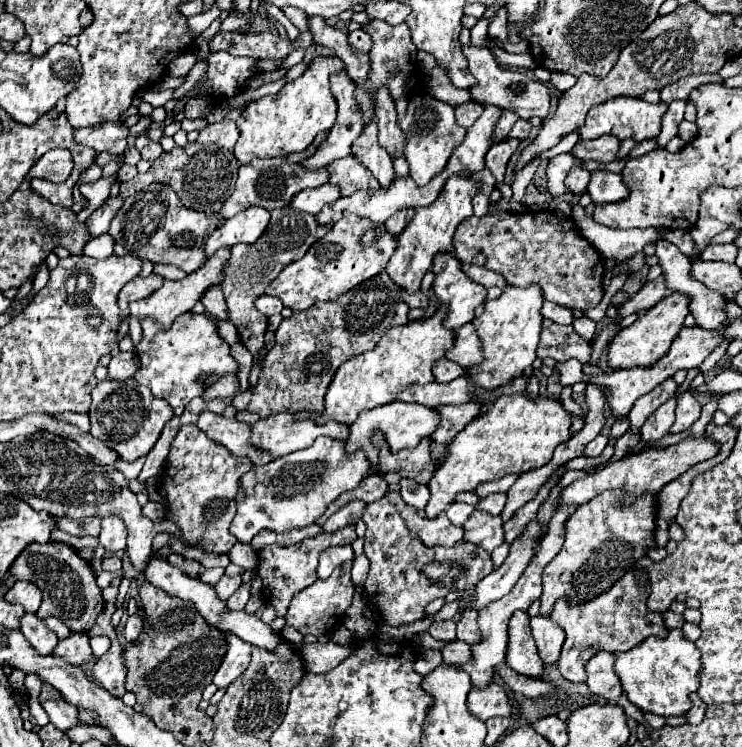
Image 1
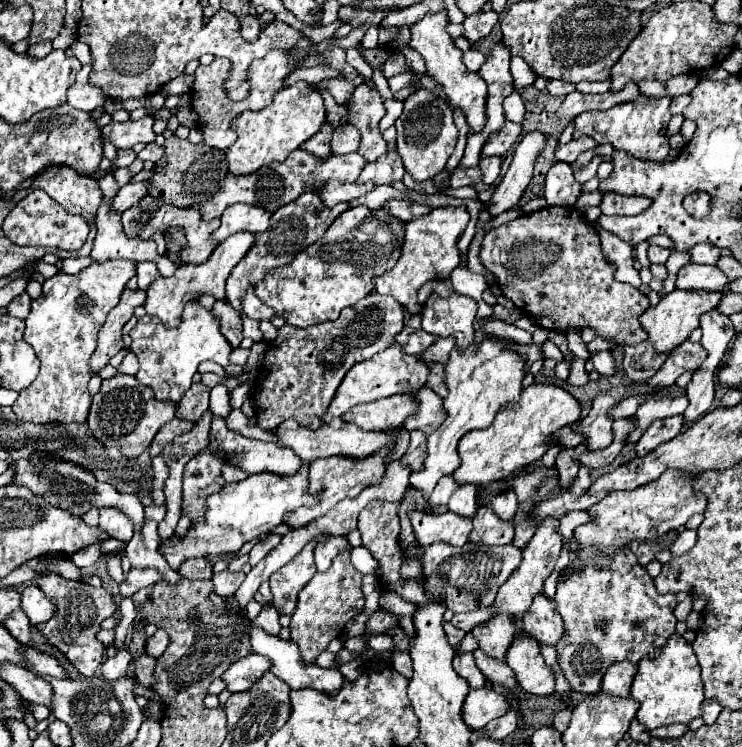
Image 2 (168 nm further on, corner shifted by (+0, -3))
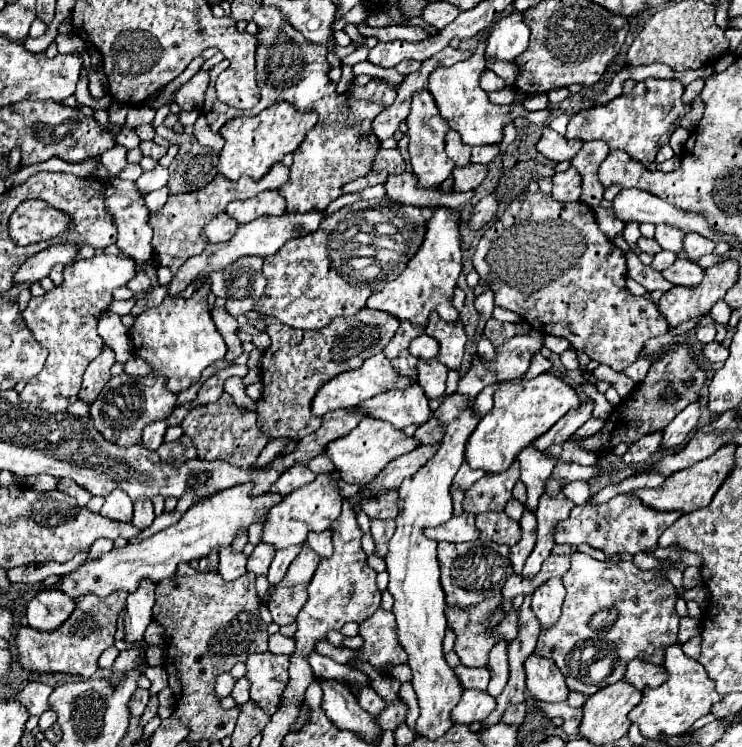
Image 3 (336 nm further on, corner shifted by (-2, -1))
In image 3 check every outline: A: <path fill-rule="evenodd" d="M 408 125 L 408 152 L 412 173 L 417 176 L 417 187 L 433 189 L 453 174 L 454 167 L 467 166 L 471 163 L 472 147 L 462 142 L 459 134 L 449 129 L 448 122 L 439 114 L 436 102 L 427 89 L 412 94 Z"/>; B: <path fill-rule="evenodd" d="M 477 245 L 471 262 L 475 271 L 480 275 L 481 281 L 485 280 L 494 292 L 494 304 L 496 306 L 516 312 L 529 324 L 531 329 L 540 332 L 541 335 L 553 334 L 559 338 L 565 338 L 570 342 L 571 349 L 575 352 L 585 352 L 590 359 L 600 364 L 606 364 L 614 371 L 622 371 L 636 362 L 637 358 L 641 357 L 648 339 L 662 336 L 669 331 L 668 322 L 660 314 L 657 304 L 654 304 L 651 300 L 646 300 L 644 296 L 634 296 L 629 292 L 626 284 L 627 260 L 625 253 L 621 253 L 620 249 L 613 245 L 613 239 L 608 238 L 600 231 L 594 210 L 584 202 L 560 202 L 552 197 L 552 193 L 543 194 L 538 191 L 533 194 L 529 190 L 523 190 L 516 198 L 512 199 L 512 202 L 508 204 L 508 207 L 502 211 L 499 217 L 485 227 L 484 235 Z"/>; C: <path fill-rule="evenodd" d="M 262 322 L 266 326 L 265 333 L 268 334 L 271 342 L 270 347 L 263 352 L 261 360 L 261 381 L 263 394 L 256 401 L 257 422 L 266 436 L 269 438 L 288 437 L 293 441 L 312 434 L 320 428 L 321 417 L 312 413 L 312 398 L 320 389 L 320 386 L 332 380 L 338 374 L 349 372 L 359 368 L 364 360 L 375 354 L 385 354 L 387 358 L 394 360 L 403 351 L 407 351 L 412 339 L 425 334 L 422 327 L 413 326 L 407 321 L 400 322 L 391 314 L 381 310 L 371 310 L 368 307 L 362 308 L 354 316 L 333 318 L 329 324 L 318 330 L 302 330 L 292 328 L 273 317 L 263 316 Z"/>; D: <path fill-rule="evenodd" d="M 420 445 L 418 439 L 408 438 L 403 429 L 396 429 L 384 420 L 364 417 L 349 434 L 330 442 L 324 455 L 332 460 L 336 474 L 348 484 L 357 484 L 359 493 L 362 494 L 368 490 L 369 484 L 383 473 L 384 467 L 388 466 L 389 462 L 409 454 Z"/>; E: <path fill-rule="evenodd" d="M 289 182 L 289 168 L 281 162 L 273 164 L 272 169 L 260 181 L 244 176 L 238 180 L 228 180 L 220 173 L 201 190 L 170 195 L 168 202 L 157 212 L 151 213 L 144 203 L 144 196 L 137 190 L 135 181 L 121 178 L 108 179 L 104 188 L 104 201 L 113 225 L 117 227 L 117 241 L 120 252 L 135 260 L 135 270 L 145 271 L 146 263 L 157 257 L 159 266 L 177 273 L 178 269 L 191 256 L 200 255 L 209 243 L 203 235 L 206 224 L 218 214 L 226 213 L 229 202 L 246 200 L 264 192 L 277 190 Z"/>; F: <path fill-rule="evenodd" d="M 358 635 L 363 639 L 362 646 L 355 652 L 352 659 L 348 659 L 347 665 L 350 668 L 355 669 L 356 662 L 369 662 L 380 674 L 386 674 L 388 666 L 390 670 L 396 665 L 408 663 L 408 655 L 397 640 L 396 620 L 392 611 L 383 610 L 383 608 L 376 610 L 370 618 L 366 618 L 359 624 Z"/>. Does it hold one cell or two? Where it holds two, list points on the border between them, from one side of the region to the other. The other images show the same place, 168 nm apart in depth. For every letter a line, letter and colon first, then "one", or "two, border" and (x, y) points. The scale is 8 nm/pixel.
A: two, border (449, 129), (444, 135), (443, 150), (455, 166)
B: one
C: two, border (400, 322), (395, 333), (381, 352)
D: one
E: two, border (150, 212), (147, 223), (152, 230), (150, 242), (154, 255)
F: one

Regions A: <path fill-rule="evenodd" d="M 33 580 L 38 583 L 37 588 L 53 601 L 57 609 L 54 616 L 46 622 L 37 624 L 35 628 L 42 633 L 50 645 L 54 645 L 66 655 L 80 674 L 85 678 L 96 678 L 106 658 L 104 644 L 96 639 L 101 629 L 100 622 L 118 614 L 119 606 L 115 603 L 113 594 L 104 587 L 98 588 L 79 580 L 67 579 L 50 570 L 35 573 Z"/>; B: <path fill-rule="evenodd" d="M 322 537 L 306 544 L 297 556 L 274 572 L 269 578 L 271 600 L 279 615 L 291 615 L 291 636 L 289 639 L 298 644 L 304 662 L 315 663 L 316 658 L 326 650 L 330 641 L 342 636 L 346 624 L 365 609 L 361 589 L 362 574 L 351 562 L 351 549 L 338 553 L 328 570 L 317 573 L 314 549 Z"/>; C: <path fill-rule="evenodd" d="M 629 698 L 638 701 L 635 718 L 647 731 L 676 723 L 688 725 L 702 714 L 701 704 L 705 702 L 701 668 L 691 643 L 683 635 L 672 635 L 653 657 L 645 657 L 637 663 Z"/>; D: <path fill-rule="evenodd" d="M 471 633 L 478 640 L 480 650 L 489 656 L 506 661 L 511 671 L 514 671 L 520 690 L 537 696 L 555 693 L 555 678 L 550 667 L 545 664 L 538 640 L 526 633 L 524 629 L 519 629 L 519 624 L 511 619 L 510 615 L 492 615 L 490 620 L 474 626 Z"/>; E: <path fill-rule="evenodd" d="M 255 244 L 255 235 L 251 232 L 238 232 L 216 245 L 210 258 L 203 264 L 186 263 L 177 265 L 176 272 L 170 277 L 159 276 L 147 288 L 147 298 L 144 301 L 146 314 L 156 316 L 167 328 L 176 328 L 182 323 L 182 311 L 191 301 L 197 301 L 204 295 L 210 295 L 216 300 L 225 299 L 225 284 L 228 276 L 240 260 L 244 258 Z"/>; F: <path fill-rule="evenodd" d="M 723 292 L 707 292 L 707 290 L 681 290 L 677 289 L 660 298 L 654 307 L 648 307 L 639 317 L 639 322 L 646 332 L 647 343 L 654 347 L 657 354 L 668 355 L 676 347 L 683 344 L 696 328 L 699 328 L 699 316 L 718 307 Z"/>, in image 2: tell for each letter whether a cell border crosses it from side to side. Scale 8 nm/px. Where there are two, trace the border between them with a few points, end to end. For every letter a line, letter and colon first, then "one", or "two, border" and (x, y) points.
A: one
B: two, border (316, 572), (297, 594), (294, 611), (290, 614)
C: one
D: two, border (518, 628), (507, 647), (504, 655), (505, 660)
E: one
F: one

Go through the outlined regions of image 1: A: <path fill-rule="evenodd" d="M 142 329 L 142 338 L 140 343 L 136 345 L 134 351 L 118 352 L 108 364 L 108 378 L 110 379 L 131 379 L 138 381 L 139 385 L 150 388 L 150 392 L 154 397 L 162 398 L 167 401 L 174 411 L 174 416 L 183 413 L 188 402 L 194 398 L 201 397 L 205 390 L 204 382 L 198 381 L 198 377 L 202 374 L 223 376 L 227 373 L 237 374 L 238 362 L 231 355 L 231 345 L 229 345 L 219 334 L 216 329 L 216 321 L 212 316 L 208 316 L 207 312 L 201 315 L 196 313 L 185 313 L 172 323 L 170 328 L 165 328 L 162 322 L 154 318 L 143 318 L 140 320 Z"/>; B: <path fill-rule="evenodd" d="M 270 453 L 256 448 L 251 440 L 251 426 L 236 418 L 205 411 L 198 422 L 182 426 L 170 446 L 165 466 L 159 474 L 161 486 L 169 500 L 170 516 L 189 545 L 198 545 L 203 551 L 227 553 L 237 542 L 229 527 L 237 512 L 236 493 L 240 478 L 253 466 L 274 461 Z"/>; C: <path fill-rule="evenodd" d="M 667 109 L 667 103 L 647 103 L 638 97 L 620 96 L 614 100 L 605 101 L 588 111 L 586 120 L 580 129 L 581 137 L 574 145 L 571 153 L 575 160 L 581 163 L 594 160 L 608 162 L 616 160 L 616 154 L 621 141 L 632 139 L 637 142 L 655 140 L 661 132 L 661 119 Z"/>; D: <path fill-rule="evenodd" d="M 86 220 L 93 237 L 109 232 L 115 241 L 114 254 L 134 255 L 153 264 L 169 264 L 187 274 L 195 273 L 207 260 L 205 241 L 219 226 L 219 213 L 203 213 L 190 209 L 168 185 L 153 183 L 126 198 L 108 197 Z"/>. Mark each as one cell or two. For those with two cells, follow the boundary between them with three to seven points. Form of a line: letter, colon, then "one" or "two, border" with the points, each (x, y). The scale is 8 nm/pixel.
A: two, border (134, 350), (137, 369), (132, 375), (133, 377)
B: two, border (194, 424), (213, 440), (223, 444), (233, 454), (243, 455), (252, 466)
C: two, border (580, 138), (589, 139), (608, 133), (620, 141)
D: two, border (125, 198), (110, 222), (109, 231)

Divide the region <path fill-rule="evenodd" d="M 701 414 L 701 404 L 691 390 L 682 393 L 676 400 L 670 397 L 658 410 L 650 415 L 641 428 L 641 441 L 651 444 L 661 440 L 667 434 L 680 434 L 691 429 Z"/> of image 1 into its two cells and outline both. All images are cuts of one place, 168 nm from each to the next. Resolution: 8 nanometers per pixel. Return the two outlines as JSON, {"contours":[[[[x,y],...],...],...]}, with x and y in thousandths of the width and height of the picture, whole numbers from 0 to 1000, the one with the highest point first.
{"contours":[[[[931,522],[919,526],[910,546],[910,564],[904,568],[900,581],[916,581],[931,574],[945,554],[945,541],[937,534]]],[[[910,530],[903,531],[887,549],[876,556],[864,573],[864,590],[877,594],[899,584],[904,568],[910,564],[910,546],[912,535]]]]}

